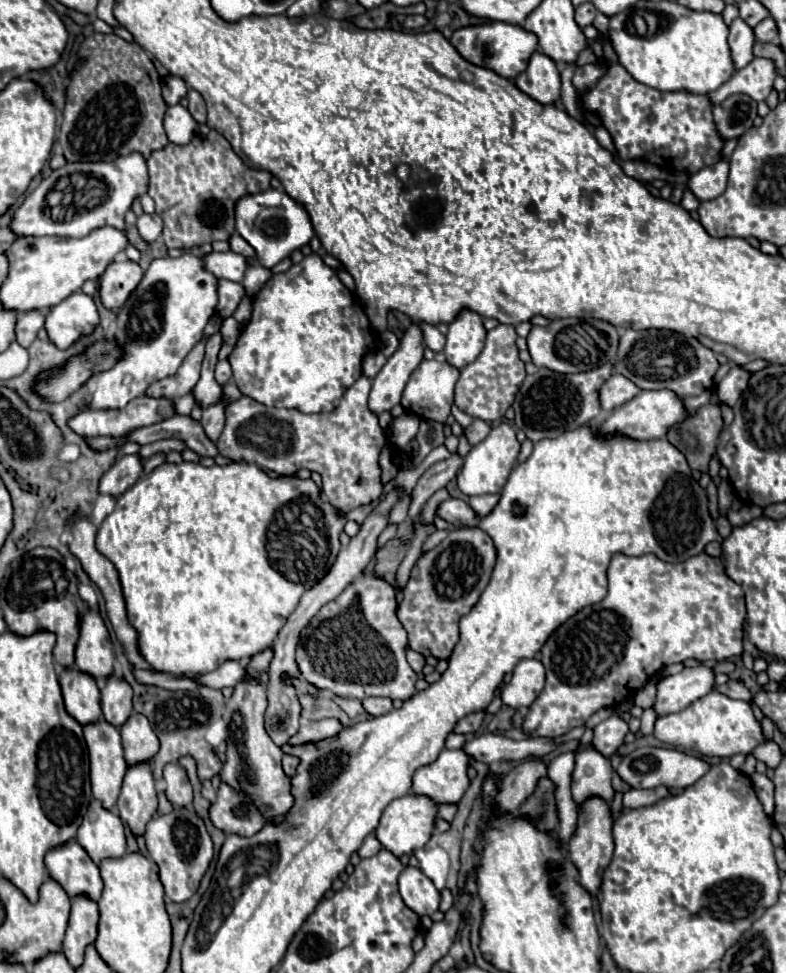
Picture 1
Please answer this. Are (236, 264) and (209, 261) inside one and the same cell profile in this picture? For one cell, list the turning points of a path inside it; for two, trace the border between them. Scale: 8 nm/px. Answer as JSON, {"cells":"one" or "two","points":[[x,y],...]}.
{"cells":"one","points":[[223,262]]}

